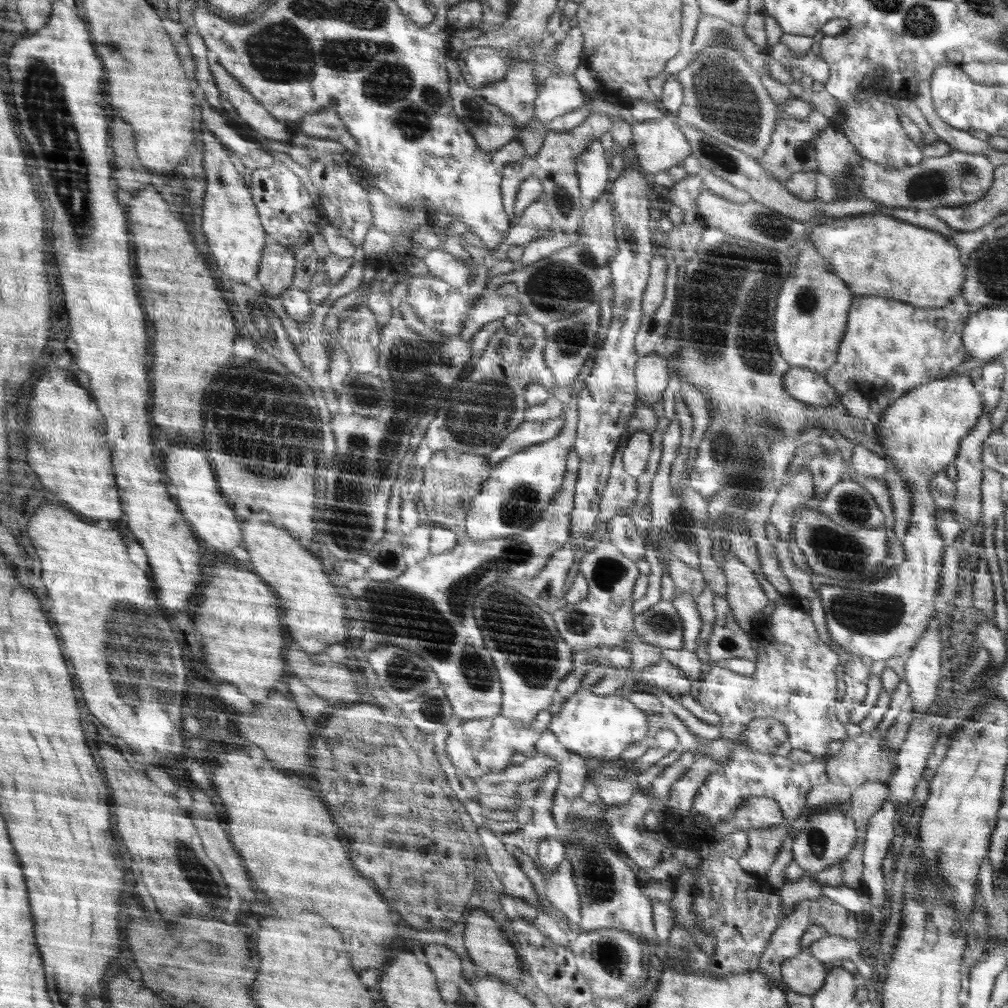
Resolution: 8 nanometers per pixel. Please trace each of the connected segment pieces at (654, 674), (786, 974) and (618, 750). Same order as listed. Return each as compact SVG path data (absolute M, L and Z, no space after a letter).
M665 659L656 665L646 667L646 670L640 670L636 678L640 678L646 684L656 685L658 689L668 691L676 697L690 694L692 688L692 681L686 677L686 674Z
M802 950L782 963L781 976L787 989L814 996L826 984L824 963L809 950Z
M581 686L574 696L562 702L560 712L552 716L550 729L569 751L583 757L612 761L632 744L648 739L648 713L618 691L610 695L594 694L591 688Z

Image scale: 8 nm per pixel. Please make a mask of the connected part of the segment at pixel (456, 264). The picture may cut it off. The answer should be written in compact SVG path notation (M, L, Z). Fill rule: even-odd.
M442 246L430 250L423 260L432 275L444 279L444 282L450 283L453 287L462 288L473 281L470 266L444 251Z

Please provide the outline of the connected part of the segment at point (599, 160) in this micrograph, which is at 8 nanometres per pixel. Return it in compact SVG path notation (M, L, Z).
M599 139L590 141L588 147L575 158L575 170L580 174L583 204L590 208L606 191L606 184L609 181L609 155L606 154Z

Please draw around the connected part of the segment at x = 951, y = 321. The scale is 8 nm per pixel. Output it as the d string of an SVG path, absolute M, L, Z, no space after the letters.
M856 296L848 314L848 330L839 346L838 362L826 373L822 373L839 396L846 397L850 392L858 392L866 398L886 396L891 402L904 397L908 391L946 376L952 368L964 362L966 350L962 346L962 328L968 322L970 311L967 300L962 296L952 297L946 306L917 307L899 299L886 296Z

